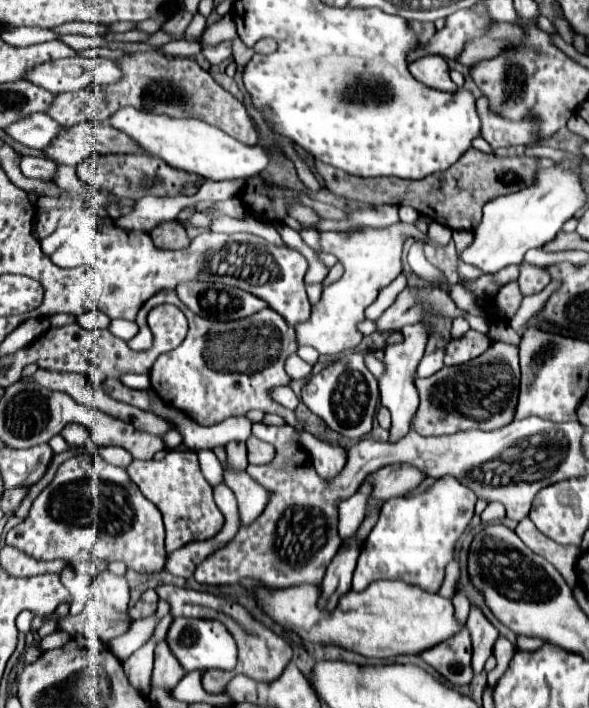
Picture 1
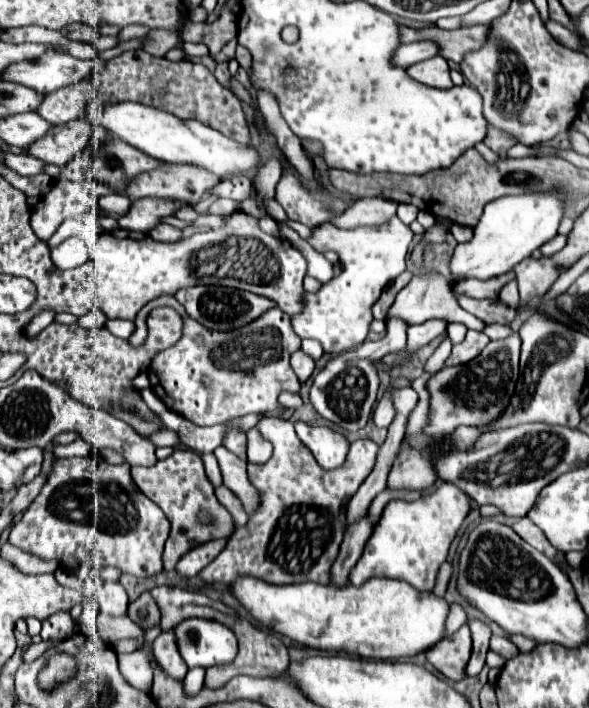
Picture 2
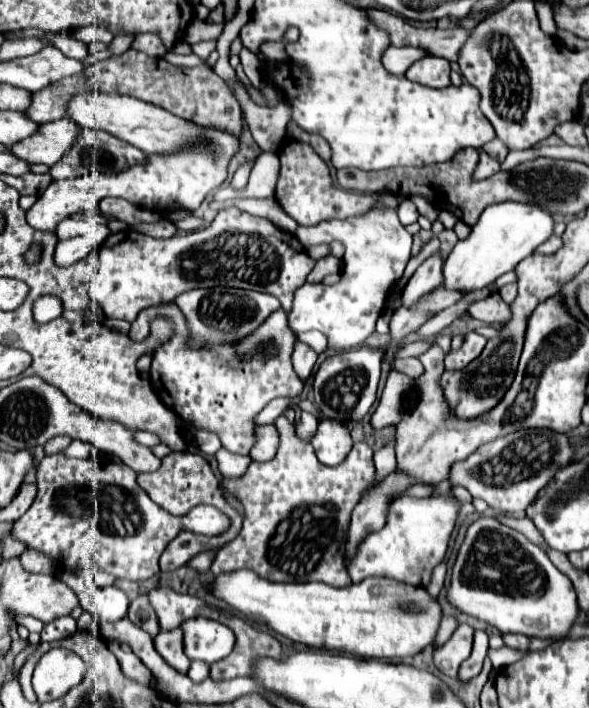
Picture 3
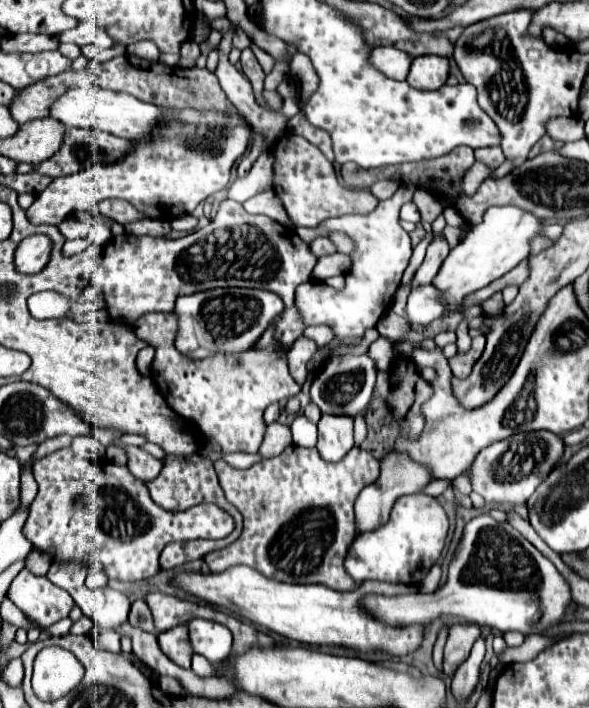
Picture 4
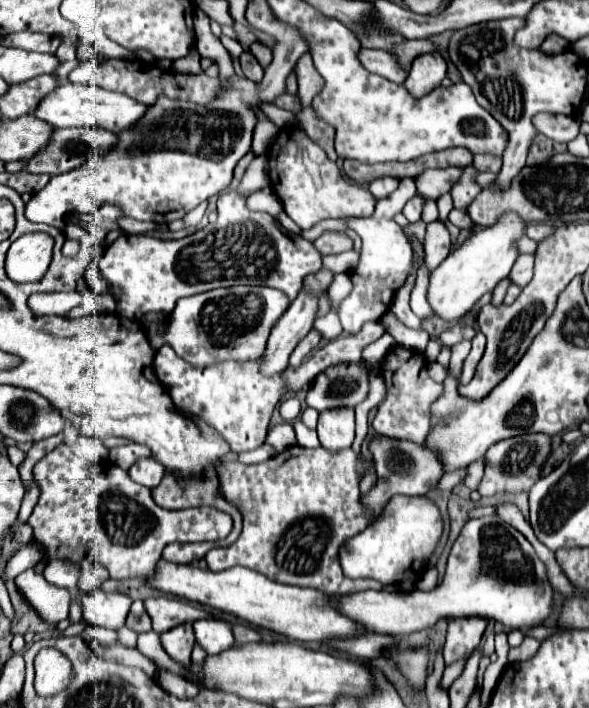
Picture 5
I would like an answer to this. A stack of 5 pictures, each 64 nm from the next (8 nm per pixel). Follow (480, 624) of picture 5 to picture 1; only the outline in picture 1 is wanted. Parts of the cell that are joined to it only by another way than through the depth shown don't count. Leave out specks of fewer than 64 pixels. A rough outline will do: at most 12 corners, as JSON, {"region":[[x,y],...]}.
{"region":[[468,630],[424,650],[422,660],[454,686],[472,678]]}

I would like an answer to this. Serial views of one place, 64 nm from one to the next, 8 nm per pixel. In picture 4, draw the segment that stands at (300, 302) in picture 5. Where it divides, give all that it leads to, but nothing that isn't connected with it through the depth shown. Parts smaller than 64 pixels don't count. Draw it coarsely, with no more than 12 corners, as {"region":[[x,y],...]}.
{"region":[[296,308],[284,310],[276,336],[290,348],[302,336]]}

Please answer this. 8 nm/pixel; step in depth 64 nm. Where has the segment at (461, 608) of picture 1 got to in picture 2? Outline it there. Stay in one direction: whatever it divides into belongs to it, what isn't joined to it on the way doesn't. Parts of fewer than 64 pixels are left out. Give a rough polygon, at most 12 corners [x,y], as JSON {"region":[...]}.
{"region":[[460,604],[450,606],[446,636],[466,624],[466,610]]}

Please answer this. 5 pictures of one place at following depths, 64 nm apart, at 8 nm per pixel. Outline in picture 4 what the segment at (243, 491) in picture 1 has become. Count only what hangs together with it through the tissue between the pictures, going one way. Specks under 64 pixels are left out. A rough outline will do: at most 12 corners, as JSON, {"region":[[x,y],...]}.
{"region":[[222,454],[230,468],[250,468],[258,454]]}

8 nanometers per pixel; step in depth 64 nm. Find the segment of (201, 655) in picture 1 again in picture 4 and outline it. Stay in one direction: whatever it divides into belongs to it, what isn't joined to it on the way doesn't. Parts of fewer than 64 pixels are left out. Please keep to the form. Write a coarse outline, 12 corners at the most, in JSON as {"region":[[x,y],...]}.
{"region":[[212,620],[188,624],[192,654],[228,658],[232,632]]}

